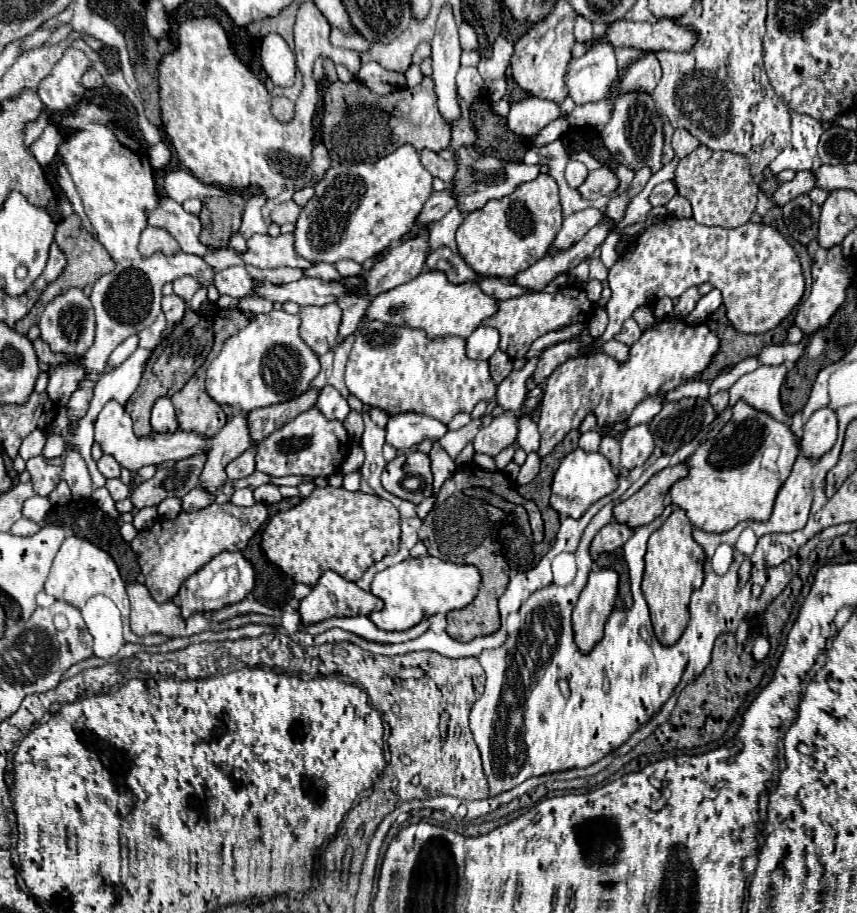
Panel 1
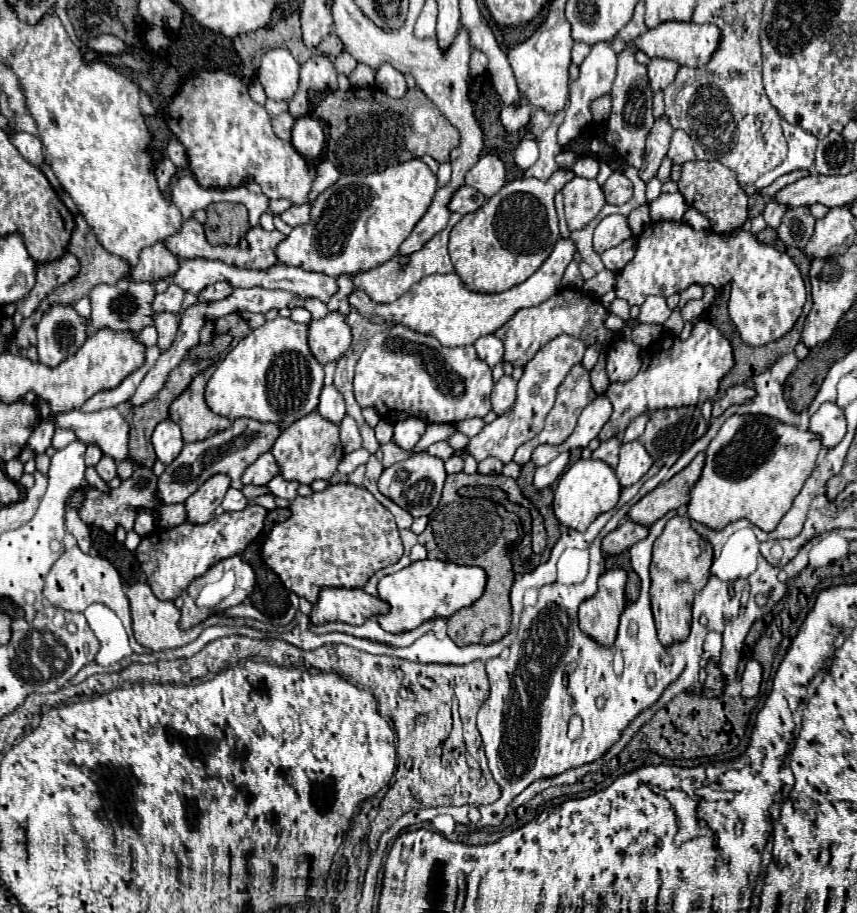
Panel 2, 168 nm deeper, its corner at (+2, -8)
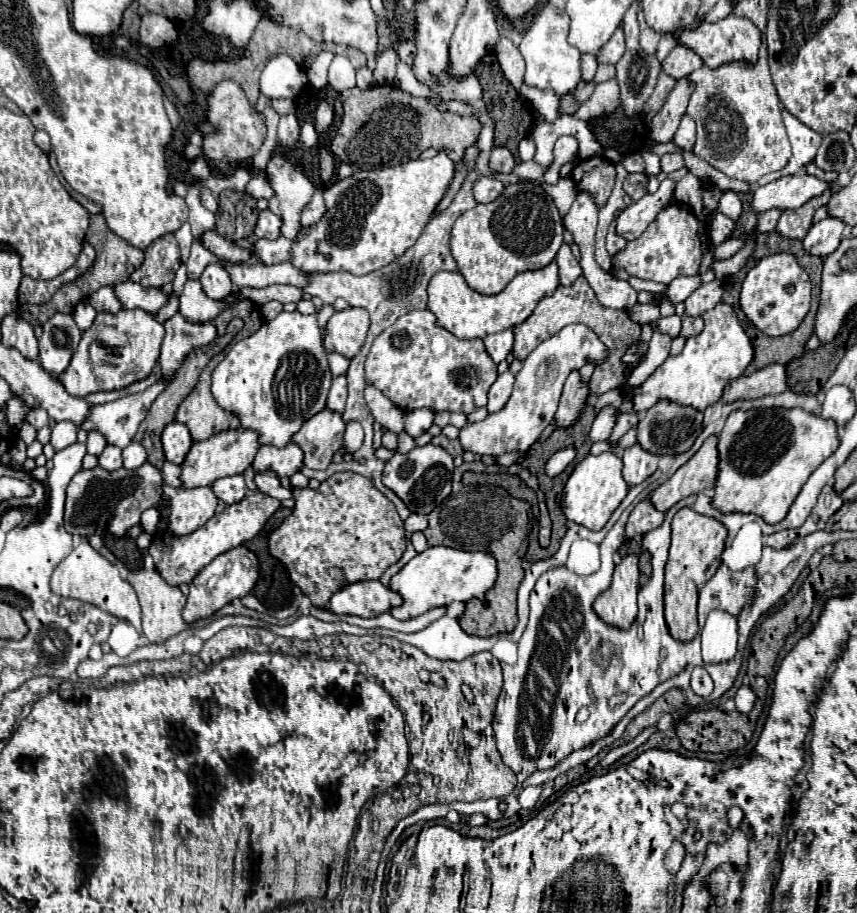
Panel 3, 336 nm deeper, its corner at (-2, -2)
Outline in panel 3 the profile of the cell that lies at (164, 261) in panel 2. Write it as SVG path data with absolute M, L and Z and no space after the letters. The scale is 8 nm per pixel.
M165 234L145 250L145 262L129 280L145 288L161 288L163 284L173 282L179 266L179 244L173 234Z

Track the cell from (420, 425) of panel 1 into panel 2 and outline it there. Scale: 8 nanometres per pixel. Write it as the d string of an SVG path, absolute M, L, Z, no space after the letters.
M407 418L403 422L397 422L395 432L393 432L393 442L399 448L411 452L417 446L417 442L421 440L421 436L425 434L425 426L427 424L423 420L417 420L417 418Z

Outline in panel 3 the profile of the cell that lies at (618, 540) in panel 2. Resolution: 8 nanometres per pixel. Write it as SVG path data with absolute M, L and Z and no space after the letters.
M641 500L627 522L627 538L633 538L635 534L645 534L657 526L661 526L661 522L665 520L665 514L655 510L655 506L651 504L651 500Z

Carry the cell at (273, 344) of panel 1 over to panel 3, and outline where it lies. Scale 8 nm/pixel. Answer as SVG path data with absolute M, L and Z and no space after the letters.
M295 310L295 312L281 312L275 320L265 322L249 338L235 342L229 354L213 370L211 392L223 410L239 416L239 422L245 430L255 430L259 436L263 436L259 444L273 444L283 448L291 442L293 434L299 432L305 420L309 420L311 416L315 416L325 408L329 386L331 386L331 372L327 366L317 314L303 316L301 312Z

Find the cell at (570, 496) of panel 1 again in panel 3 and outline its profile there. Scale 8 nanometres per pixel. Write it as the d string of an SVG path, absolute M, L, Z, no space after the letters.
M603 452L599 456L589 454L583 462L579 462L565 484L563 512L567 520L581 524L589 530L601 530L629 490L627 482L621 476L621 468L623 468L623 462L613 452Z

